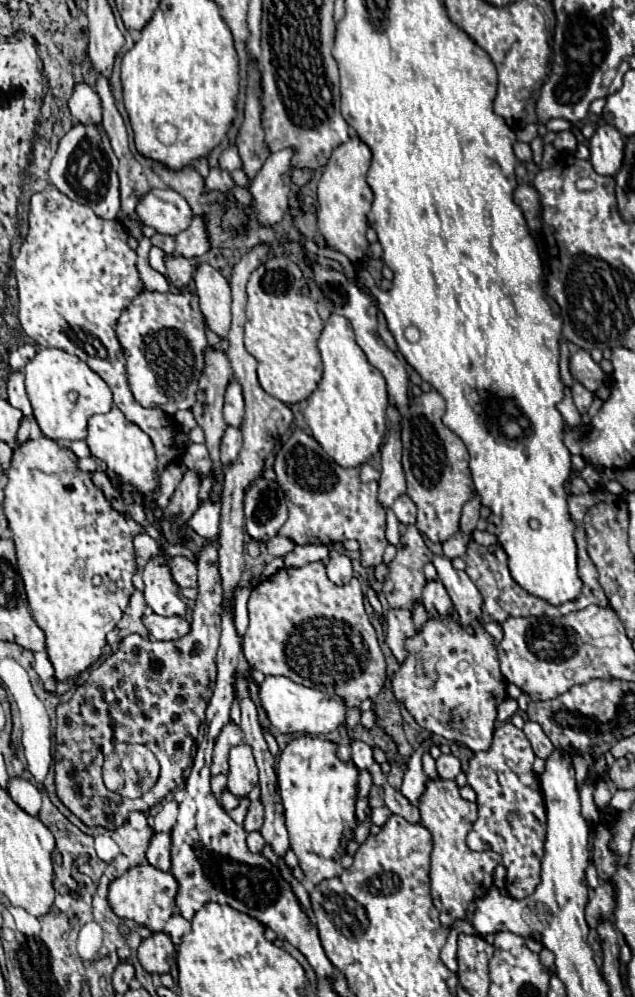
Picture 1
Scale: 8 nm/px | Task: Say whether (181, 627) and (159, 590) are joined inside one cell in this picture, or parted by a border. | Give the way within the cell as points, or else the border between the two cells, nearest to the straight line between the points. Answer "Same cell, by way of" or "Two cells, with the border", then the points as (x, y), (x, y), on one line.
Two cells, with the border (148, 607), (150, 607), (154, 612), (156, 612), (156, 614), (159, 614), (160, 616), (168, 617), (173, 615), (180, 615), (181, 617), (184, 617)

